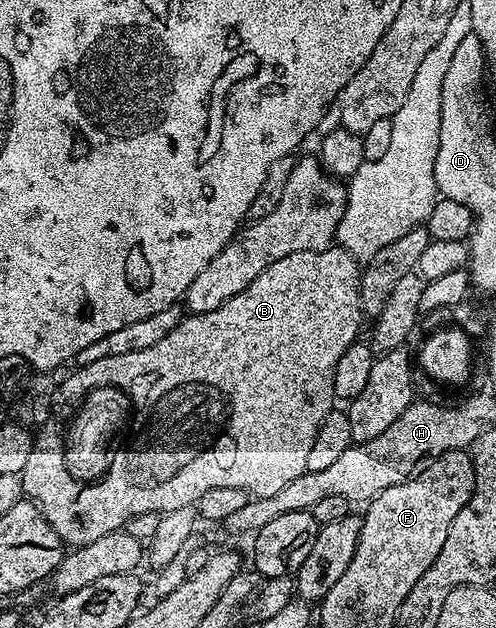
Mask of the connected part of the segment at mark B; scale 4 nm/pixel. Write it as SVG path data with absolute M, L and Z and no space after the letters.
M333 245L324 247L321 251L303 251L302 253L290 253L290 257L282 257L282 261L274 261L242 293L230 297L218 309L210 313L201 315L189 314L180 320L180 324L158 345L150 345L150 349L138 349L138 353L122 353L118 357L102 357L99 361L81 363L69 373L66 381L56 391L56 399L76 399L83 400L84 397L99 387L117 387L131 399L130 428L132 427L132 439L128 439L120 448L114 451L115 462L112 463L108 471L96 482L81 483L74 477L68 475L64 464L64 436L65 428L60 427L60 423L55 417L49 418L35 432L32 440L32 452L30 457L26 457L26 465L20 470L20 486L23 494L33 500L40 511L50 521L54 533L69 548L85 547L90 541L98 541L98 537L106 537L106 533L114 533L129 526L131 519L136 519L140 515L140 507L160 507L164 511L182 509L189 505L195 505L202 497L202 493L210 489L219 487L240 487L248 492L249 496L261 499L262 497L274 497L274 493L279 493L294 477L302 477L302 473L308 470L306 460L310 453L310 448L314 446L314 437L326 421L326 417L334 409L334 369L338 365L338 357L346 353L346 349L351 343L357 342L360 326L366 322L366 316L362 309L360 300L360 272L361 264L344 247Z

